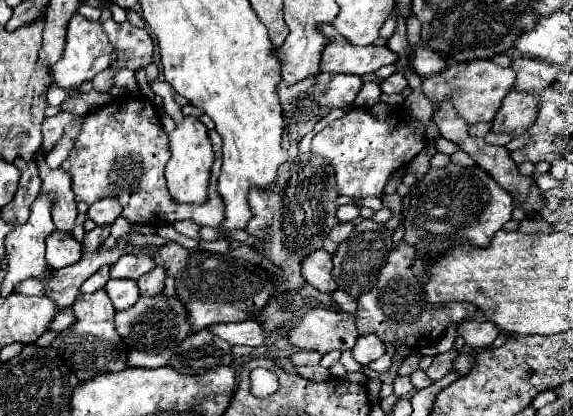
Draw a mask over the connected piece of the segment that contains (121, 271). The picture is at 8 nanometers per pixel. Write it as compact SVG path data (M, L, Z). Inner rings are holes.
M123 254L111 266L111 278L131 278L131 280L137 280L141 274L149 272L151 268L153 268L153 258L149 254L141 254L141 256Z

